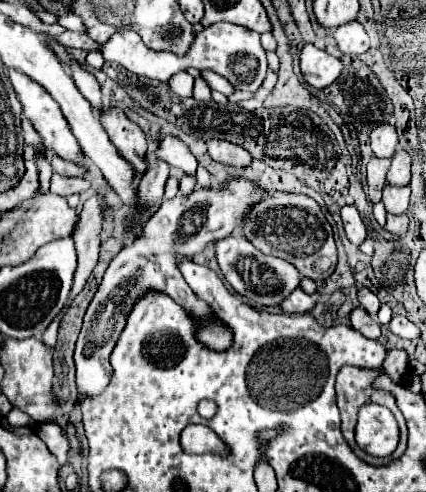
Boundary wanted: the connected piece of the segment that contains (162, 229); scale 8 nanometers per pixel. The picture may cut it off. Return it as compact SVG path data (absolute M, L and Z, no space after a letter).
M229 177L227 183L221 187L221 189L195 189L191 195L177 195L173 199L163 199L161 207L153 213L153 217L149 219L149 223L145 223L145 229L141 233L141 237L131 245L131 247L125 247L117 253L117 257L109 263L105 275L103 275L103 281L93 297L93 301L89 303L89 309L85 313L85 319L83 319L83 329L79 333L79 339L77 339L77 347L75 347L75 365L77 365L77 389L79 389L79 395L97 395L101 393L109 379L111 379L111 363L109 363L109 355L117 343L117 335L123 331L123 325L125 325L125 319L129 317L129 311L133 307L133 303L149 289L157 289L157 291L165 291L177 305L181 305L183 309L187 309L195 319L199 321L209 321L213 311L211 307L201 301L191 289L189 285L185 283L183 275L177 271L177 257L191 257L199 251L203 251L209 243L221 239L221 237L229 237L231 233L237 233L243 229L243 219L245 215L251 211L253 205L257 205L259 201L263 201L265 195L269 195L271 191L265 191L261 187L257 187L253 181L245 179L245 177Z

